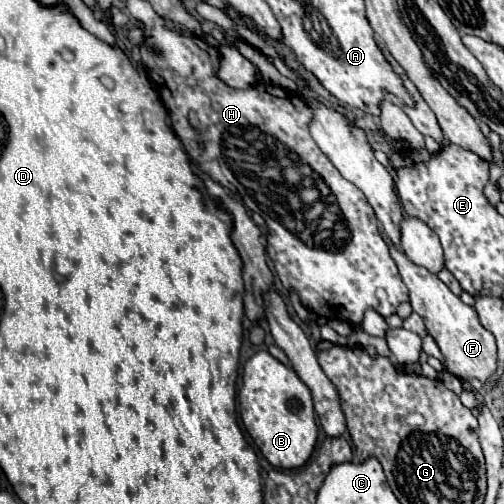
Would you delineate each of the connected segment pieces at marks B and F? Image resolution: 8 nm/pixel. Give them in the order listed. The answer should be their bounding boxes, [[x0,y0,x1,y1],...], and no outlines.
[[239,351,317,469],[389,247,497,383]]

